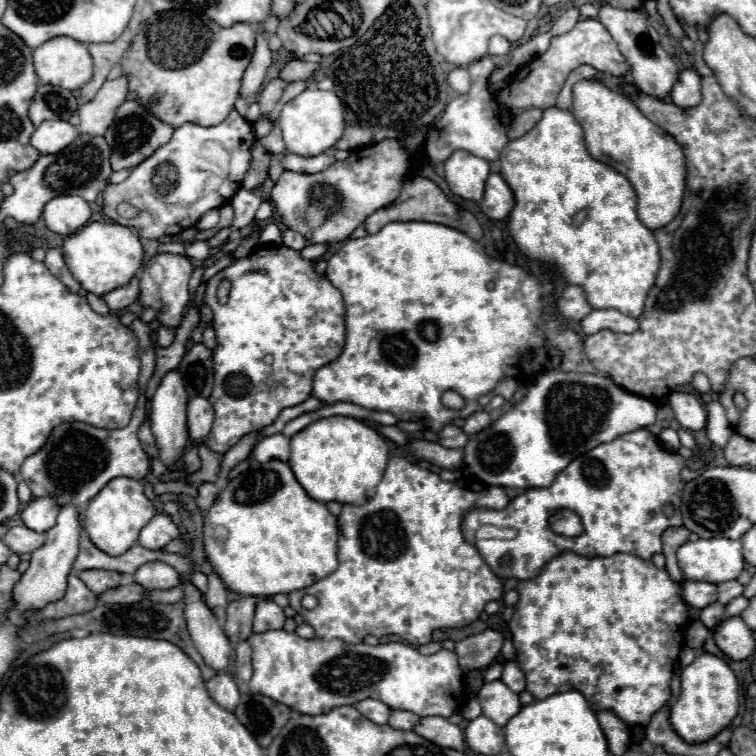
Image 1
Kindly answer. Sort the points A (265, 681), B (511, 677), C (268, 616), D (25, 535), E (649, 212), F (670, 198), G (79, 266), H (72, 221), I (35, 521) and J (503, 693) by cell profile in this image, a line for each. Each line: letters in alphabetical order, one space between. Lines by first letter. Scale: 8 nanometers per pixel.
A
B
C
D
E F
G
H
I
J

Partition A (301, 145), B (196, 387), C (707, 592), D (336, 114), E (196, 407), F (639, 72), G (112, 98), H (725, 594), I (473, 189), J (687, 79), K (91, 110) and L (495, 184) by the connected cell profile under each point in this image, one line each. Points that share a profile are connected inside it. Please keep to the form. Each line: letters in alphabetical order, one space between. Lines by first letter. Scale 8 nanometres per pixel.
A D
B
C
E
F
G K
H
I
J
L

